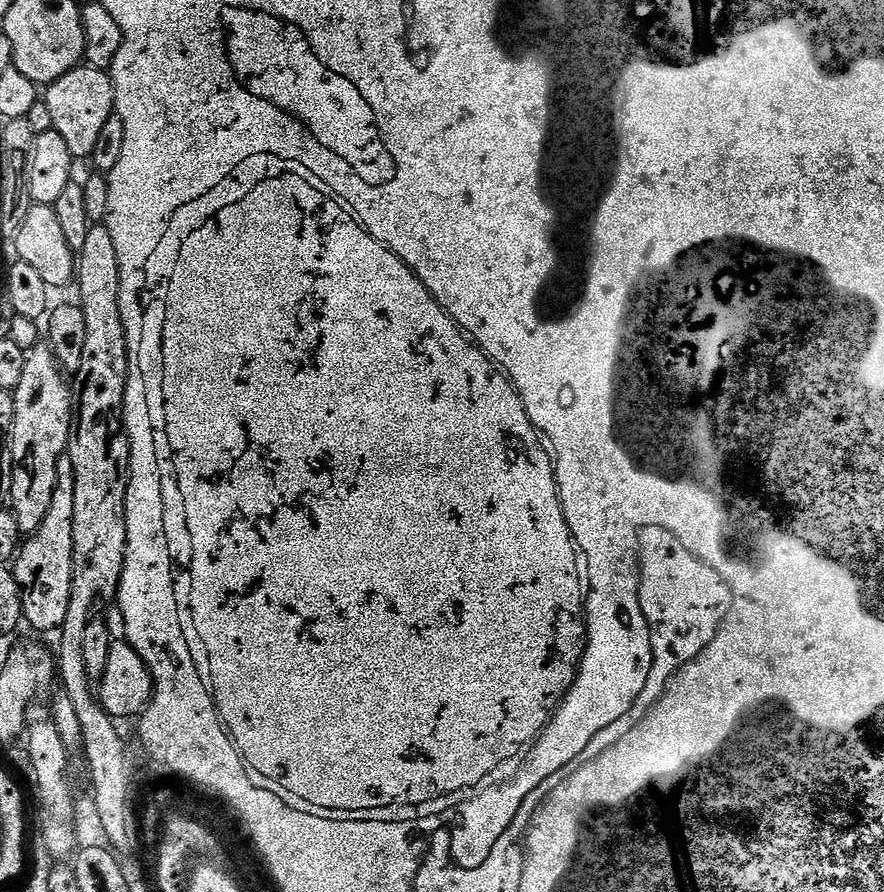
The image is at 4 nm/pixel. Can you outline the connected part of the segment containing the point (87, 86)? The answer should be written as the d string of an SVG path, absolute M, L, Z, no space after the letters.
M77 66L47 85L46 92L48 96L43 97L42 103L50 106L52 131L62 134L73 161L87 161L95 150L107 119L114 115L116 92L112 89L111 75L103 68Z

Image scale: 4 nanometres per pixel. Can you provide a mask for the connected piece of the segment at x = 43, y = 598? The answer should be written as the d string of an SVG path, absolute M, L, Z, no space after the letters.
M64 455L58 458L58 478L50 510L36 532L19 545L14 560L16 581L24 603L23 623L36 632L55 633L66 622L72 585L72 551L74 550L74 462Z

